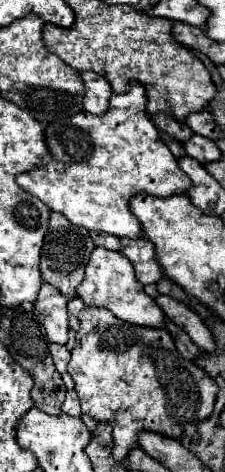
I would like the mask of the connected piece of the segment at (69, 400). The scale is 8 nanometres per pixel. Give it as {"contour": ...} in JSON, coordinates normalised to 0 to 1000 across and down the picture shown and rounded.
{"contour":[[[302,828],[293,833],[293,850],[276,858],[276,871],[293,879],[320,879],[320,883],[356,883],[364,879],[364,871],[356,871],[356,845],[347,845],[338,828]]]}

